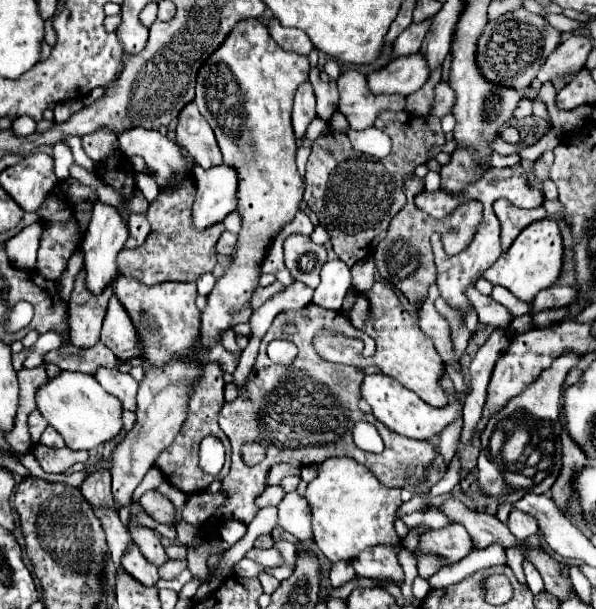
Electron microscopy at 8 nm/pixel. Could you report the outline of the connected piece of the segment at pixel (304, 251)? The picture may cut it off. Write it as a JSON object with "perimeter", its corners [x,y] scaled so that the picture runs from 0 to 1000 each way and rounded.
{"perimeter":[[[488,384],[478,391],[475,407],[478,407],[478,437],[488,447],[492,460],[502,460],[518,473],[532,473],[539,440],[549,430],[545,404],[529,401],[518,388]]]}

